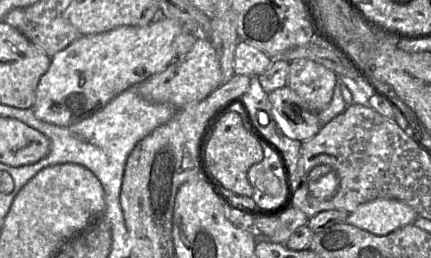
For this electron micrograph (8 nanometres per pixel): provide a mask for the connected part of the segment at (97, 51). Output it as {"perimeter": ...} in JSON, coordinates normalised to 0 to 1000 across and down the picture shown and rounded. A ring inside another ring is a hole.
{"perimeter":[[[364,62],[339,101],[278,101],[255,120],[190,136],[118,221],[111,271],[90,310],[79,446],[139,488],[169,484],[232,426],[297,341],[369,283],[411,229],[406,155],[422,93]]]}

